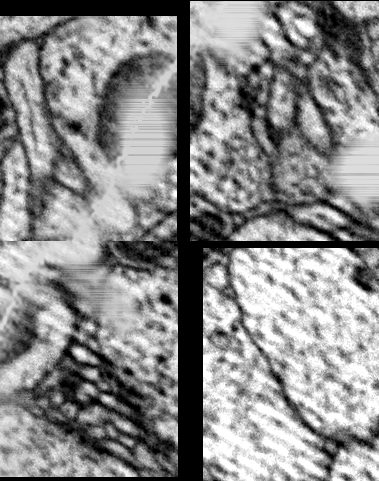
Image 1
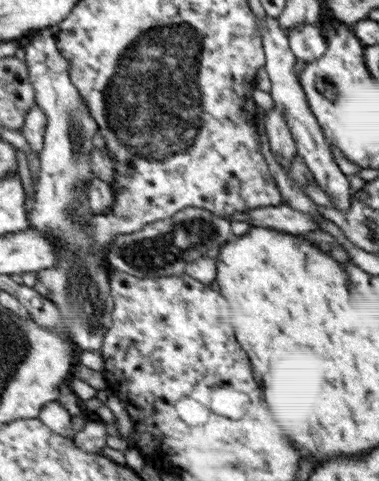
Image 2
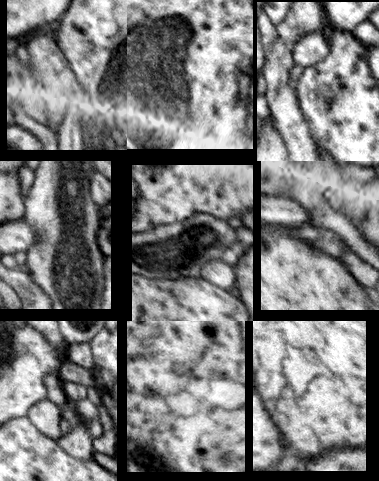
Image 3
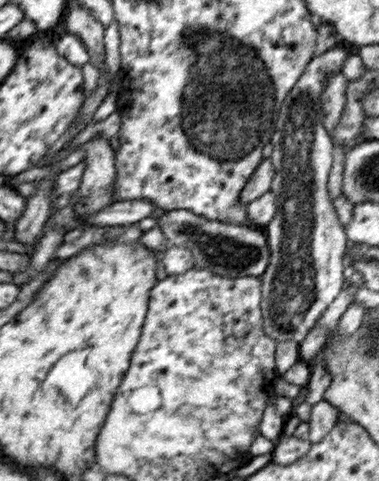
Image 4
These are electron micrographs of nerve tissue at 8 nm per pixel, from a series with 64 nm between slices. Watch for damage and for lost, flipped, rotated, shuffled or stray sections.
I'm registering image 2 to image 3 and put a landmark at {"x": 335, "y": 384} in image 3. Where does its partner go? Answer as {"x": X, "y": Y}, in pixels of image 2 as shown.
{"x": 340, "y": 398}

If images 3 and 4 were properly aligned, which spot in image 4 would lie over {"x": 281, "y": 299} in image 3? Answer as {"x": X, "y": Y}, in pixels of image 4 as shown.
{"x": 118, "y": 299}

